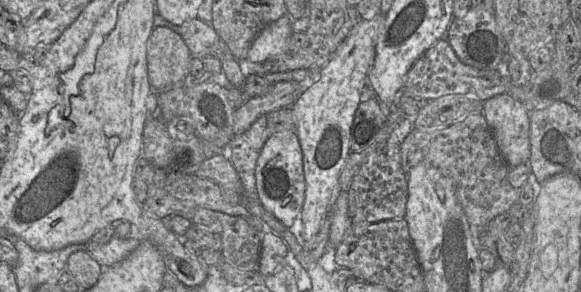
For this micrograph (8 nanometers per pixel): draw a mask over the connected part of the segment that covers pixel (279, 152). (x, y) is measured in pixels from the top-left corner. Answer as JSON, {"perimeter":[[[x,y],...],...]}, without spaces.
{"perimeter":[[[296,130],[270,135],[257,160],[255,177],[258,201],[286,227],[291,227],[301,214],[306,192],[303,152]]]}

